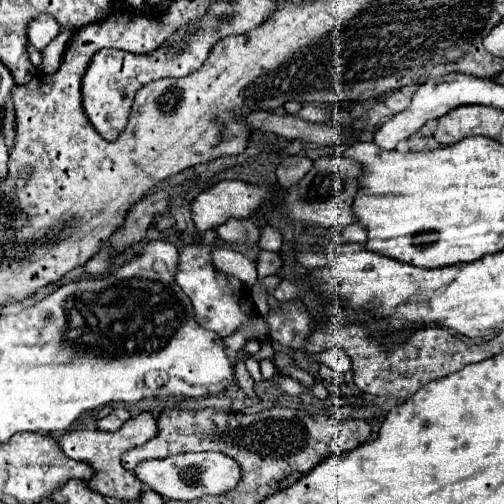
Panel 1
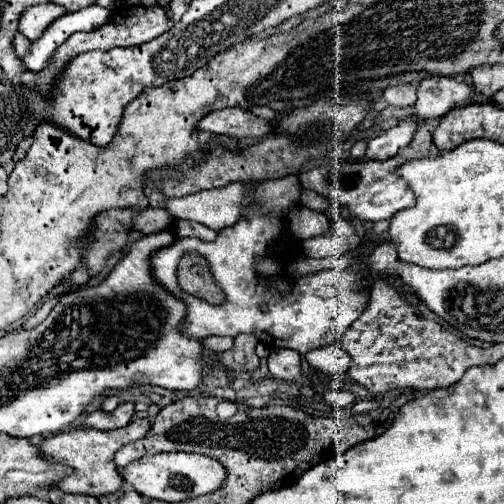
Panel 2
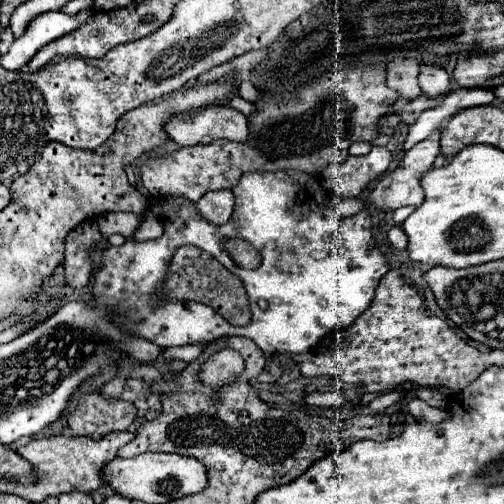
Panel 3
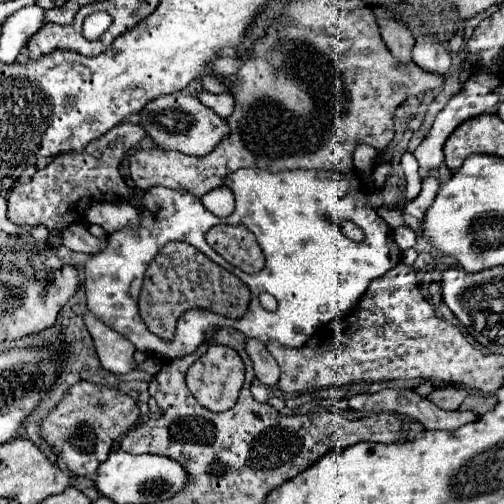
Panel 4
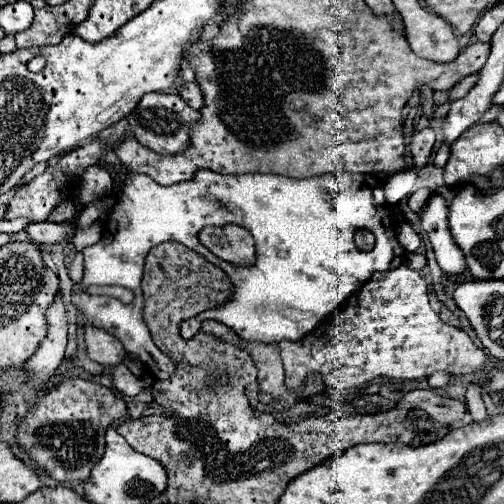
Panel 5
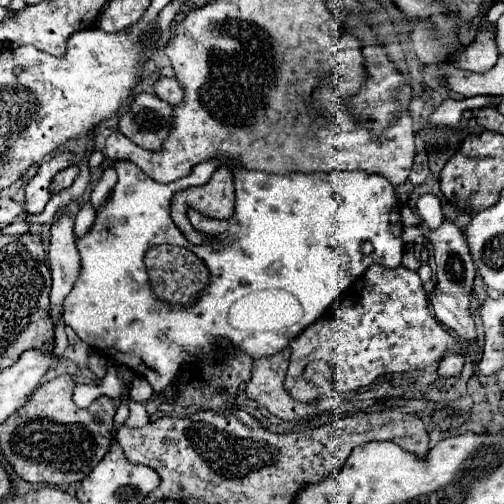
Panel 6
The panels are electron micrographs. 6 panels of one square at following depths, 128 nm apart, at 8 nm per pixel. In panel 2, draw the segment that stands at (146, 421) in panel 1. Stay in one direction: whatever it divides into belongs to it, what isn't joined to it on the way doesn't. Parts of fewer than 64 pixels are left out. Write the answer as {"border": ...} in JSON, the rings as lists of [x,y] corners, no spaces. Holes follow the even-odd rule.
{"border":[[[140,418],[136,422],[130,422],[124,428],[106,430],[106,432],[92,430],[92,428],[76,428],[76,430],[70,430],[70,432],[60,432],[60,434],[44,438],[38,444],[38,450],[40,450],[40,454],[48,462],[64,464],[64,466],[70,466],[74,470],[72,476],[66,476],[64,480],[56,482],[54,488],[60,488],[62,492],[68,492],[68,494],[104,496],[104,494],[120,492],[122,484],[124,484],[122,478],[120,478],[120,474],[118,474],[118,470],[116,470],[116,466],[114,466],[114,454],[116,454],[116,450],[120,450],[128,442],[144,438],[148,434],[148,430],[150,430],[150,422],[144,420],[144,418]]]}

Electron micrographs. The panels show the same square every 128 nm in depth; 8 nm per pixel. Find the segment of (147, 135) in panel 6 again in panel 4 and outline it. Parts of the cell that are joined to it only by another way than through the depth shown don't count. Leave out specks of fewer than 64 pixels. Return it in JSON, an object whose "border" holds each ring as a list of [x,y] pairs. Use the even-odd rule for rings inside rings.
{"border":[[[180,92],[150,100],[140,112],[138,124],[146,128],[146,134],[154,140],[158,148],[176,150],[190,156],[204,156],[212,152],[212,148],[228,134],[228,126],[224,118],[220,118],[214,110],[200,104],[196,96],[188,96]]]}

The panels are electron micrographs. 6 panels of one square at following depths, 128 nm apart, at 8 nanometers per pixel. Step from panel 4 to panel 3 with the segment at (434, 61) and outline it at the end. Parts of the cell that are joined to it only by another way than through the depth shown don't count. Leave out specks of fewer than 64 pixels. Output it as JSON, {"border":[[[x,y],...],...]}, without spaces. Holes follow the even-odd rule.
{"border":[[[422,64],[418,82],[428,98],[438,98],[450,92],[450,76],[442,66]]]}

